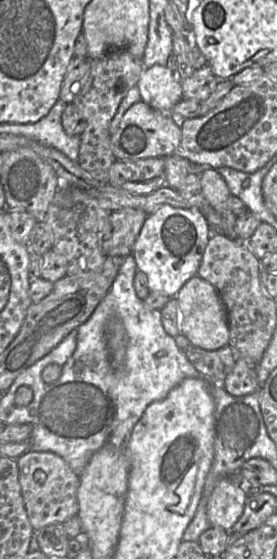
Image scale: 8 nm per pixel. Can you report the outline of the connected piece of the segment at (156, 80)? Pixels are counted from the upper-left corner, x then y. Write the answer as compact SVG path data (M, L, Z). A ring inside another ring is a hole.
M154 65L145 69L138 82L141 100L152 108L172 114L174 106L183 99L181 80L167 66Z

